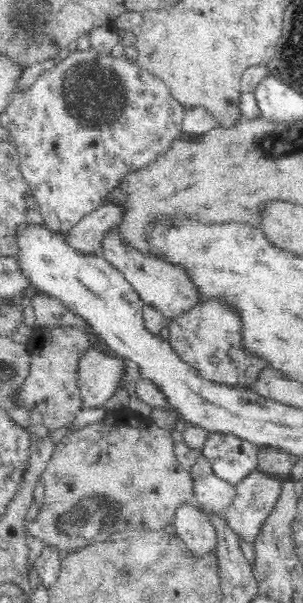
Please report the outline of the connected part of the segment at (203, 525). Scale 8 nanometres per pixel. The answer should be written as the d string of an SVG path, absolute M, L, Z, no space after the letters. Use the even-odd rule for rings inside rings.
M193 502L177 506L173 524L177 529L177 535L195 557L203 557L216 548L215 528L207 514Z

